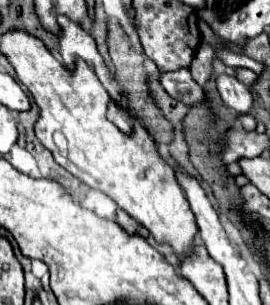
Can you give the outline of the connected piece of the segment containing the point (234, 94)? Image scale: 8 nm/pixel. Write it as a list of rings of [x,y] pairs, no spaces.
[[[229,74],[217,76],[217,90],[219,90],[219,96],[227,108],[235,110],[237,114],[251,112],[251,104],[253,104],[251,92],[235,76],[229,76]]]

